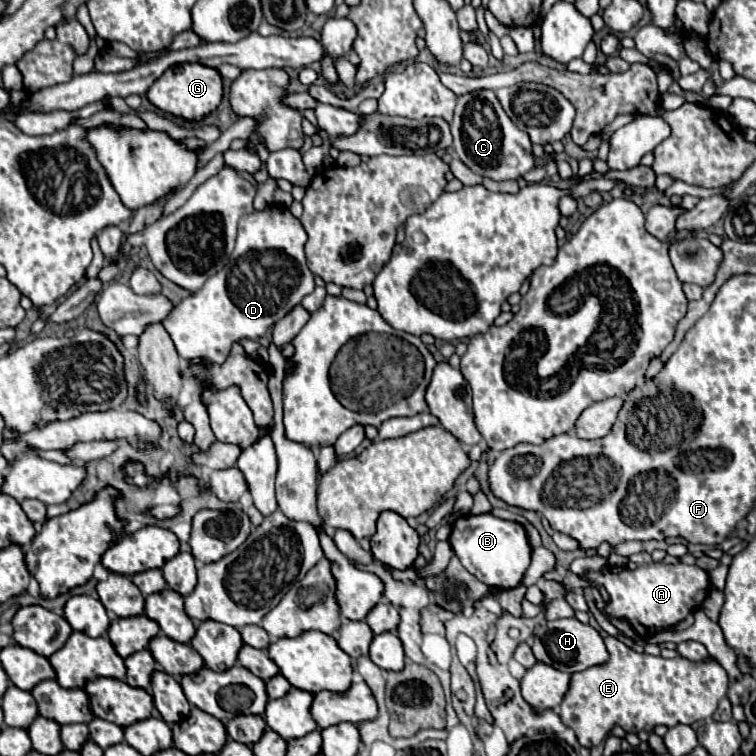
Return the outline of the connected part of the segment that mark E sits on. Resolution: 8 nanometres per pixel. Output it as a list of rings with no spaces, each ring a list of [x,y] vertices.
[[[604,637],[604,643],[608,647],[608,661],[602,665],[588,667],[580,673],[572,673],[570,687],[560,703],[560,719],[564,725],[572,727],[576,731],[578,741],[584,747],[594,747],[606,739],[606,735],[612,731],[614,725],[620,725],[626,733],[640,733],[648,731],[650,733],[650,747],[656,755],[668,753],[664,751],[662,737],[654,733],[656,725],[666,725],[674,727],[678,723],[694,723],[700,719],[712,717],[712,713],[718,707],[718,701],[726,695],[728,691],[728,675],[722,669],[722,665],[716,659],[706,659],[700,663],[694,663],[684,657],[674,657],[674,659],[664,659],[664,657],[654,657],[646,653],[636,653],[616,637]]]

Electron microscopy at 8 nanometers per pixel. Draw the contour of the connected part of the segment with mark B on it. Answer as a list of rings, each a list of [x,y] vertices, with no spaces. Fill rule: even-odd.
[[[492,513],[458,517],[452,523],[450,545],[466,571],[470,571],[482,583],[496,587],[496,589],[516,587],[522,581],[522,577],[530,565],[532,549],[528,545],[524,527],[514,521],[498,519]]]

